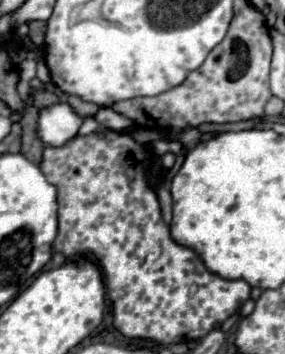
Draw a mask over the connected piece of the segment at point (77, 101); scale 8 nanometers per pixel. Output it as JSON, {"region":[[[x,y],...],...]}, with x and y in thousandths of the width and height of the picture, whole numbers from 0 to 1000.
{"region":[[[260,274],[260,280],[253,280],[253,297],[260,297],[267,319],[281,319],[281,325],[295,325],[295,331],[330,331],[330,325],[337,325],[337,314],[351,308],[337,291],[288,285],[281,274]]]}

